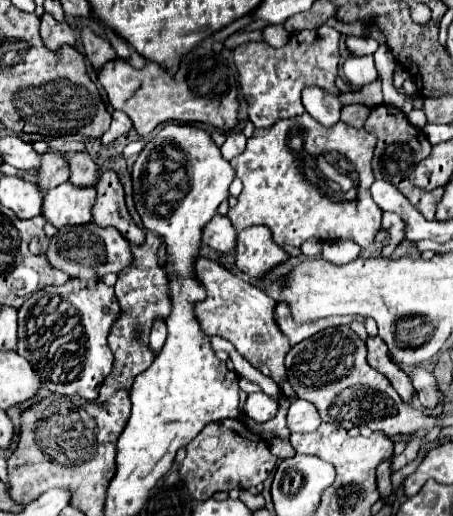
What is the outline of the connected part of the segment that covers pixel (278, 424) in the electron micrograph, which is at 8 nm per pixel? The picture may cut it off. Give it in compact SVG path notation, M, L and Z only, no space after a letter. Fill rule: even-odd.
M279 398L279 412L273 420L267 420L265 424L257 424L253 420L247 420L247 428L253 432L253 434L259 434L259 436L275 436L275 438L281 438L281 440L289 440L289 430L287 430L287 424L285 424L285 414L287 414L287 408L289 408L289 400L285 398Z

